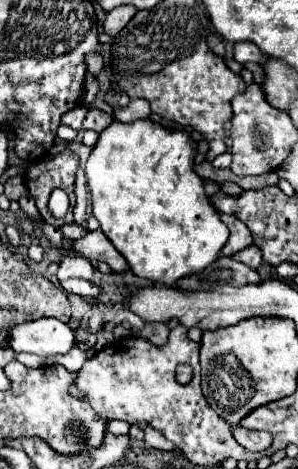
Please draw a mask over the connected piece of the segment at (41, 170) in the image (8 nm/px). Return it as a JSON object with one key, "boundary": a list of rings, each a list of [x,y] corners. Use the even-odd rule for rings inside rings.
{"boundary":[[[64,151],[56,157],[46,157],[30,167],[26,173],[26,187],[30,195],[36,201],[36,207],[42,215],[42,219],[54,227],[62,227],[66,223],[72,223],[72,209],[76,205],[74,197],[74,181],[76,181],[76,169],[78,169],[78,155],[72,151]],[[52,189],[62,189],[70,197],[70,209],[64,219],[52,217],[48,211],[48,199]]]}

